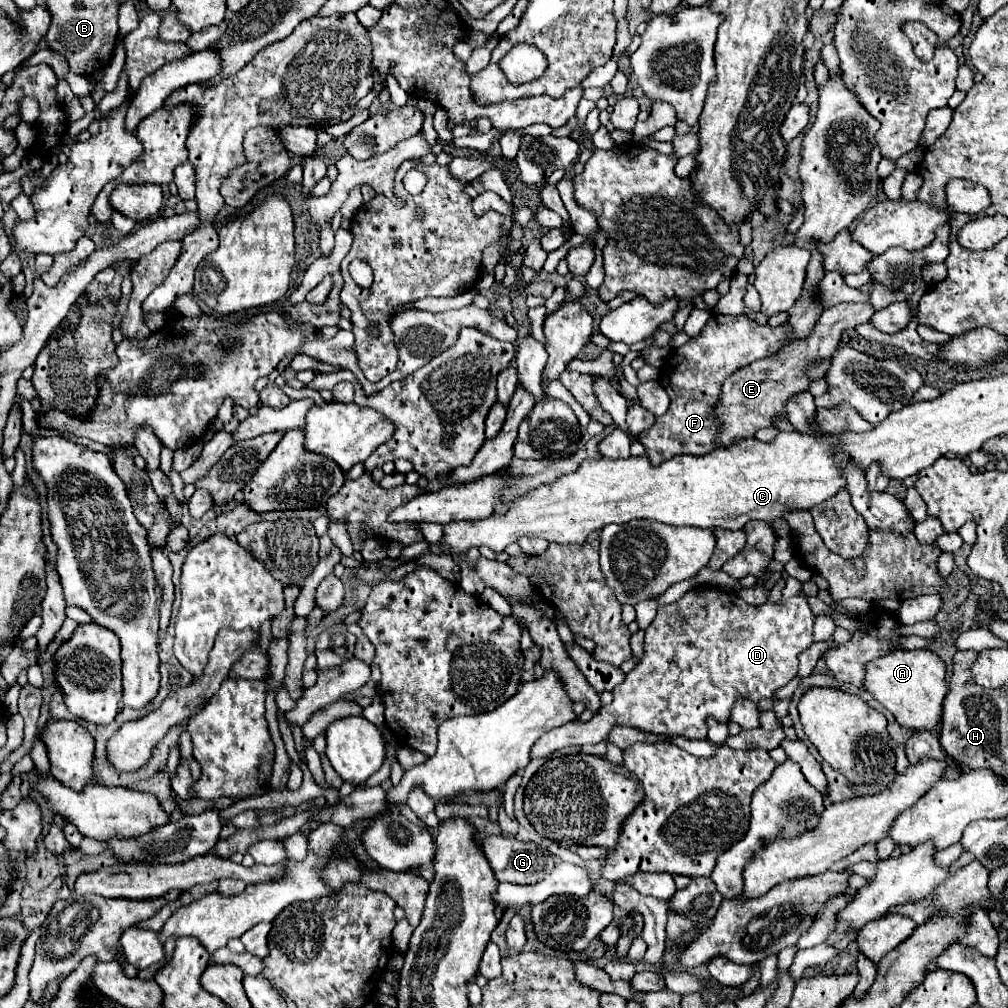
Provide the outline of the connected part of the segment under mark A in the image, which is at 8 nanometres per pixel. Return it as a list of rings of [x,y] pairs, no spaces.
[[[893,650],[865,666],[865,690],[883,704],[895,720],[911,730],[935,732],[941,720],[941,704],[947,694],[945,664],[931,650]]]

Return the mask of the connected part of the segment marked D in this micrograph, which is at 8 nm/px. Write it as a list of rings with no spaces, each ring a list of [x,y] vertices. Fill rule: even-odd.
[[[697,586],[681,600],[659,608],[655,620],[645,630],[645,656],[641,664],[613,688],[613,702],[603,706],[601,714],[595,714],[589,722],[569,722],[545,734],[545,738],[533,746],[531,760],[545,758],[551,752],[569,746],[597,744],[607,738],[611,724],[635,726],[653,734],[703,740],[709,730],[707,720],[729,722],[731,708],[739,698],[749,698],[755,704],[759,700],[777,702],[777,690],[797,676],[797,654],[813,644],[813,622],[815,614],[811,612],[809,602],[801,596],[787,598],[785,604],[765,602],[761,606],[751,606],[737,594],[729,594],[717,586]]]

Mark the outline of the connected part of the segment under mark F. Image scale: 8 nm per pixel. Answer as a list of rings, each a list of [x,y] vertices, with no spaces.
[[[713,314],[699,336],[691,338],[691,342],[679,350],[673,350],[659,370],[659,384],[671,398],[669,410],[639,438],[647,448],[649,460],[659,464],[675,454],[703,456],[709,454],[709,450],[715,450],[719,420],[713,408],[721,398],[723,382],[741,366],[749,366],[751,362],[773,354],[773,350],[777,350],[777,342],[781,342],[785,334],[789,334],[789,326],[785,324],[771,328],[769,324],[757,324],[747,316]]]

